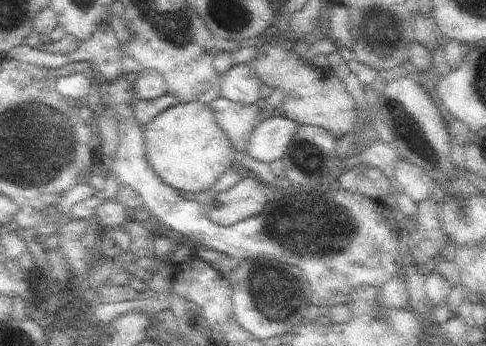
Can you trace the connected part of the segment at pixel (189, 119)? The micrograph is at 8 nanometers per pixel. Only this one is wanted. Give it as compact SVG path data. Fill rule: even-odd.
M189 101L185 105L179 103L177 107L163 111L145 125L143 137L145 157L151 169L163 183L179 193L205 193L213 189L219 177L237 159L229 137L221 125L217 125L213 109L201 101Z

